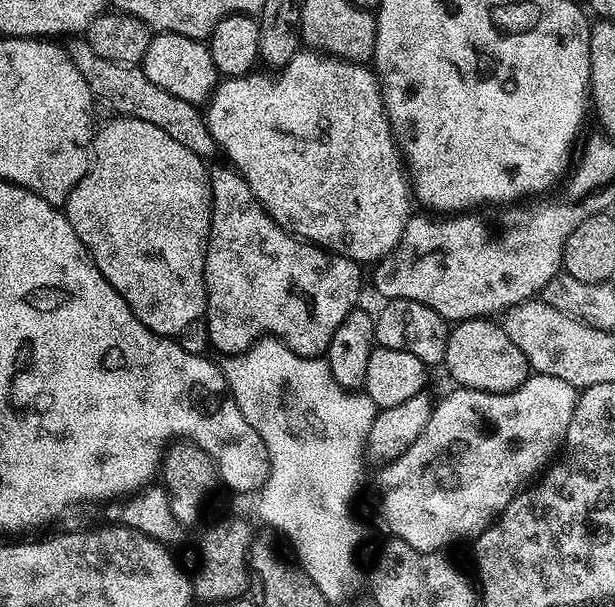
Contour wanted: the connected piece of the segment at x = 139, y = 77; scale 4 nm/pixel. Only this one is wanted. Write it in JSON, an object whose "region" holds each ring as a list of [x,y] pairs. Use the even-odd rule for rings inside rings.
{"region":[[[75,39],[68,44],[69,55],[79,68],[79,73],[86,80],[88,89],[92,91],[95,99],[106,99],[113,109],[114,114],[123,117],[142,119],[145,123],[153,123],[160,127],[171,139],[178,140],[180,144],[194,151],[203,159],[216,152],[216,145],[210,135],[202,110],[179,96],[171,95],[151,82],[146,76],[142,66],[121,65],[103,59],[91,51],[88,40]]]}

